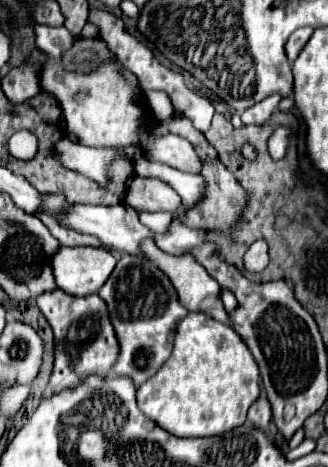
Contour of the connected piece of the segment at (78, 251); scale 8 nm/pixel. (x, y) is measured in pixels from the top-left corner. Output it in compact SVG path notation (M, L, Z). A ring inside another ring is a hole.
M63 247L51 257L57 287L71 295L97 293L115 269L117 259L103 247Z

